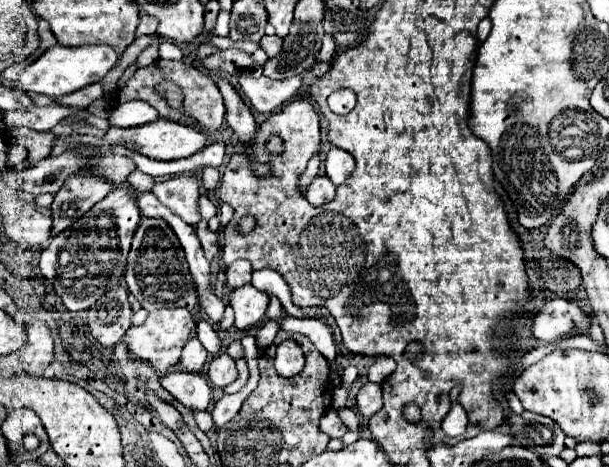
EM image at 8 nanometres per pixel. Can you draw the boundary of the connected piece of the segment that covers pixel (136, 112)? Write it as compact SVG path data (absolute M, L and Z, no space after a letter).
M127 101L123 105L117 105L109 115L111 127L121 127L121 129L139 127L155 119L157 119L157 111L145 101Z

